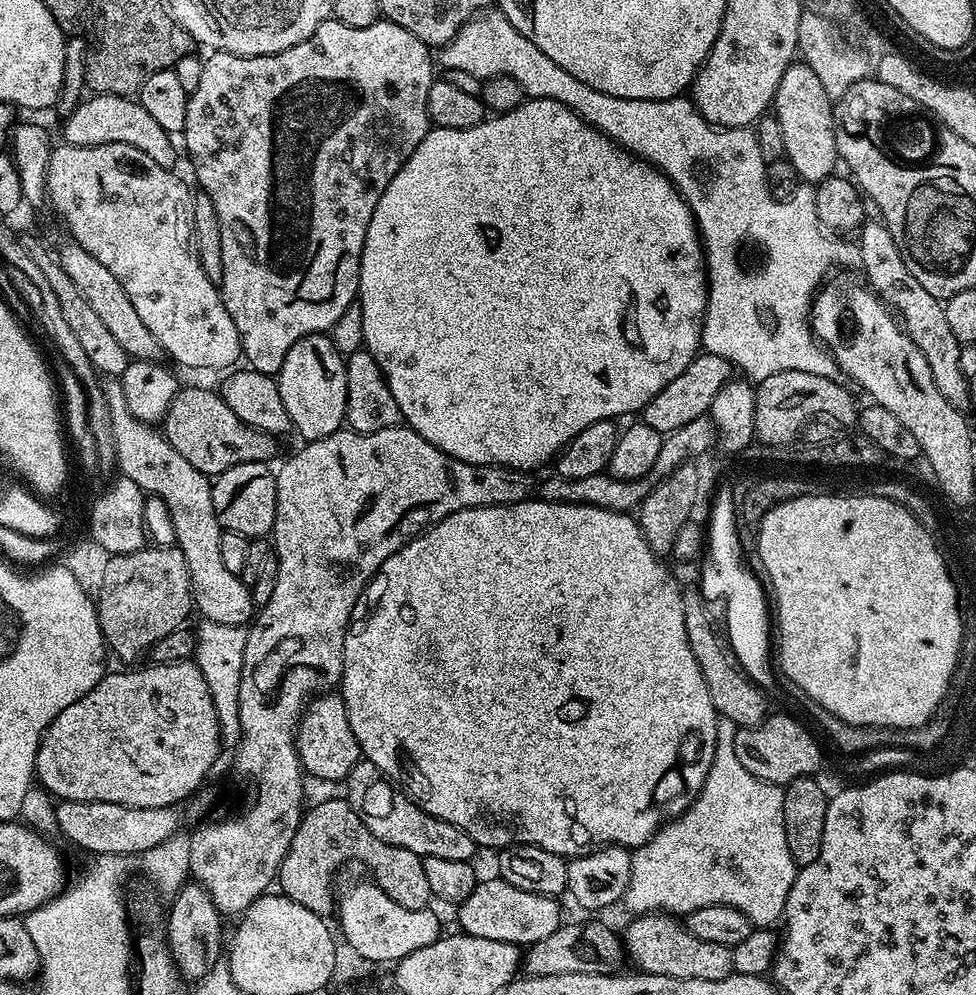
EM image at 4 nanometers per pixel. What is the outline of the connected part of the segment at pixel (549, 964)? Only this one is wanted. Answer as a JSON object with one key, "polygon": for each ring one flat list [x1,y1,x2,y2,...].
{"polygon":[[561,923,550,938,527,945,522,956,522,968,529,976,546,978,546,974,606,974,617,975,625,967,626,949,621,937,604,924]]}

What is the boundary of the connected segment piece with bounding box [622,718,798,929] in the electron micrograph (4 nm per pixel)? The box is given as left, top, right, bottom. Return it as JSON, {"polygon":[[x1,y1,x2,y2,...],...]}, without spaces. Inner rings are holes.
{"polygon":[[717,719,714,762,695,802,675,820,661,824,644,845,632,852,630,886,626,886,622,901,632,914,687,914,707,904,721,904,748,916,756,928,766,929,783,917,786,898,798,871,786,842,784,788,754,778,750,770,740,766,734,754,736,730,734,722]]}

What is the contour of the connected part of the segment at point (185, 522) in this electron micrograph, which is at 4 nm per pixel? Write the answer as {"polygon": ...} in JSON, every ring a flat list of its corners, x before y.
{"polygon":[[119,383,107,385,106,395,112,415,112,437,116,447,115,467,119,475,138,482,145,494,155,494,166,502,170,518,174,518,175,547,186,558,186,570,192,583,192,603,205,621,222,623,226,626,244,626,253,619,254,605,249,585,230,574,218,551,221,527,214,514,212,480,203,476,155,427,149,426,132,413]]}

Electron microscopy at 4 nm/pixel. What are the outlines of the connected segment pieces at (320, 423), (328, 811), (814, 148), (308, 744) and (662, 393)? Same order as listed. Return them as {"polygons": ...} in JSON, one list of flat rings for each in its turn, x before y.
{"polygons":[[[315,332,306,338,298,338,282,362,282,370,276,376,276,385,286,405,286,414,290,414,293,429,297,433,300,431,305,441,321,440,341,431,346,414,346,360,334,346,331,335]],[[347,799,324,800,321,804,316,804,312,809,305,811,300,818,300,825,294,834,294,838,288,847,286,858,282,858,280,871,278,873,278,888,285,896,289,896,298,906,306,906,306,910,314,910,314,914,328,918,334,912,334,888,332,883,336,880,336,871,343,864,348,864,351,860,357,860,360,864,368,867,367,875,375,880,379,888,398,906,406,906,406,910,422,910,433,903,434,897,426,879,426,872,422,870,422,858,414,854,414,850,402,850,402,846,390,846,390,842,382,842,378,834,370,834,370,826,358,818,355,810,348,805]],[[794,62,782,74,782,82,778,82,774,115,782,126,782,138,786,142,786,160,801,176,801,181,816,186,837,171,836,127,832,117,833,105,815,77,814,70,806,63]],[[332,690,317,695,305,708,304,715,300,718,300,725,296,727,295,738,300,764,309,777,317,776,320,780,347,781,350,770,354,770,354,766,362,758,360,747,354,738,354,730,350,730,350,718,346,718,344,697]],[[701,351,692,359,690,366,686,366,686,370,682,370,682,374,678,374,678,378,670,382,670,386,662,386,662,390,658,390,658,394,654,394,650,402,646,402,642,409,642,422,662,434,667,434,678,430,678,426,686,426,686,422,694,422,694,418,709,415,714,394,718,394,721,386,733,379,733,376,732,363,726,358,718,358,718,354]]]}

